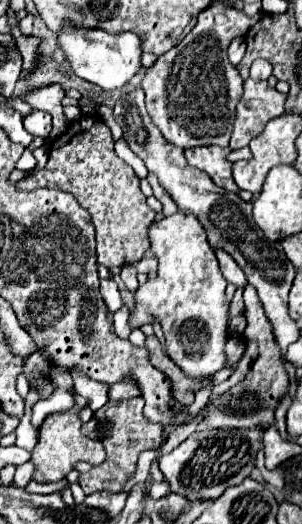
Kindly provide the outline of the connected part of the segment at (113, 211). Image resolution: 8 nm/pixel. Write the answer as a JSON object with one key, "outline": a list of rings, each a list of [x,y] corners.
{"outline":[[[92,115],[81,116],[71,122],[68,129],[53,142],[45,170],[31,178],[19,180],[17,190],[59,188],[73,194],[77,202],[87,208],[97,228],[99,264],[111,268],[137,262],[151,248],[147,226],[155,220],[155,212],[145,204],[140,180],[135,176],[133,168],[115,154],[111,130],[101,123],[101,120]]]}

